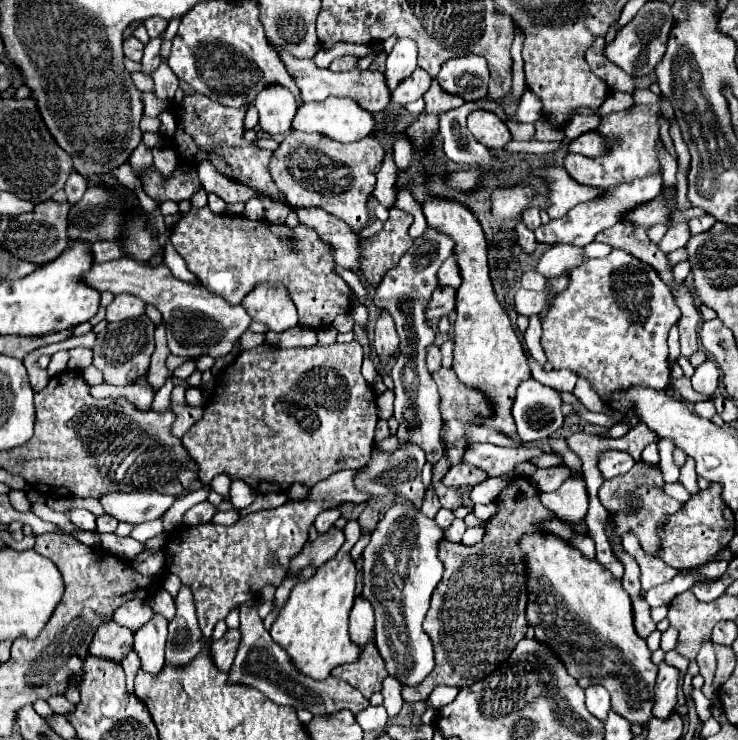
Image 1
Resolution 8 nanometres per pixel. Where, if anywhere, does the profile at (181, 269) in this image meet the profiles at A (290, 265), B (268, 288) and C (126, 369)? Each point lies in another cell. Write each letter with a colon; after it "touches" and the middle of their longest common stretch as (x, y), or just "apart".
A: touches (180, 255)
B: apart
C: apart

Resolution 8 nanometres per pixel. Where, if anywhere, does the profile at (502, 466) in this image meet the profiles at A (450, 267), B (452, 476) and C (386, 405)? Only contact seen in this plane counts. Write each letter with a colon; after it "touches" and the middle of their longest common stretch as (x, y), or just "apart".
A: apart
B: touches (477, 466)
C: apart

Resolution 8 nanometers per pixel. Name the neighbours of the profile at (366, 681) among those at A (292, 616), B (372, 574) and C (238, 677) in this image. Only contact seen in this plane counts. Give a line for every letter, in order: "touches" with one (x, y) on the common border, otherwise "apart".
A: touches (346, 663)
B: touches (381, 657)
C: touches (350, 685)

